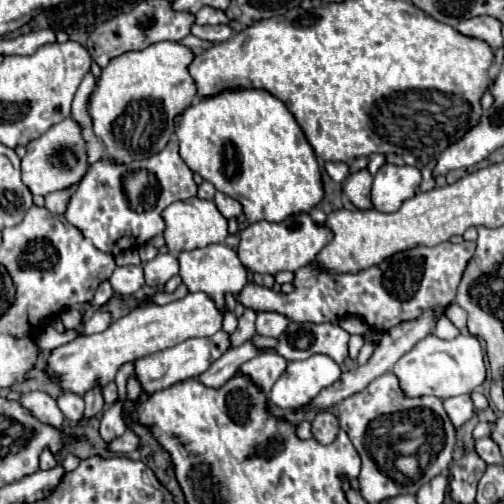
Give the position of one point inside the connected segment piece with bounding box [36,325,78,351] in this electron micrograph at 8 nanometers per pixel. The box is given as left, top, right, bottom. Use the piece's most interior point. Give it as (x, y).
(48, 338)

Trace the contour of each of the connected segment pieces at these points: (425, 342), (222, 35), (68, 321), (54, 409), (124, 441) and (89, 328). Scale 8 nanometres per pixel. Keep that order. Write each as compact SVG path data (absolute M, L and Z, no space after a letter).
M428 335L418 341L400 361L394 365L394 375L398 377L400 389L406 397L422 397L434 395L438 399L448 399L454 395L472 393L486 379L484 353L476 337L458 335L450 341L438 339L436 335Z
M192 25L190 33L198 39L204 39L204 41L212 41L212 43L220 43L220 41L226 41L230 35L232 35L232 29L228 29L228 25L214 25L214 27L202 27L202 25Z
M66 309L64 313L60 313L60 321L64 323L66 329L74 329L80 323L80 311L78 309Z
M30 391L30 393L22 393L20 397L20 405L30 411L38 421L50 425L50 427L60 427L64 421L62 411L58 409L56 401L42 391Z
M128 429L122 437L118 437L116 441L112 441L112 443L110 443L110 449L112 449L114 453L130 453L130 451L138 449L138 445L140 445L138 435L136 435L134 431L130 431L130 429Z
M94 311L94 315L92 315L92 319L84 325L84 335L88 335L88 333L100 333L100 331L104 331L108 325L112 323L112 315L110 315L110 311Z

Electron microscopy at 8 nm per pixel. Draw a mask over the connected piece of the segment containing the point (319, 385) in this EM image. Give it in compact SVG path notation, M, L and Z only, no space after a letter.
M312 355L304 361L290 361L284 375L274 383L268 401L282 409L298 409L316 393L340 377L340 367L328 355Z

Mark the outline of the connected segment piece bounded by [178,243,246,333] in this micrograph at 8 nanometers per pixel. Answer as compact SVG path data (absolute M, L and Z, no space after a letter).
M214 243L214 245L208 245L204 249L194 249L194 251L178 253L178 261L180 261L180 277L182 277L184 285L188 287L188 291L192 291L192 293L194 291L206 293L214 301L214 305L222 311L222 315L224 315L222 329L226 333L232 333L236 329L236 325L238 325L238 319L232 313L228 313L224 295L226 293L234 293L236 295L246 285L246 269L240 263L236 251L226 247L224 243Z

